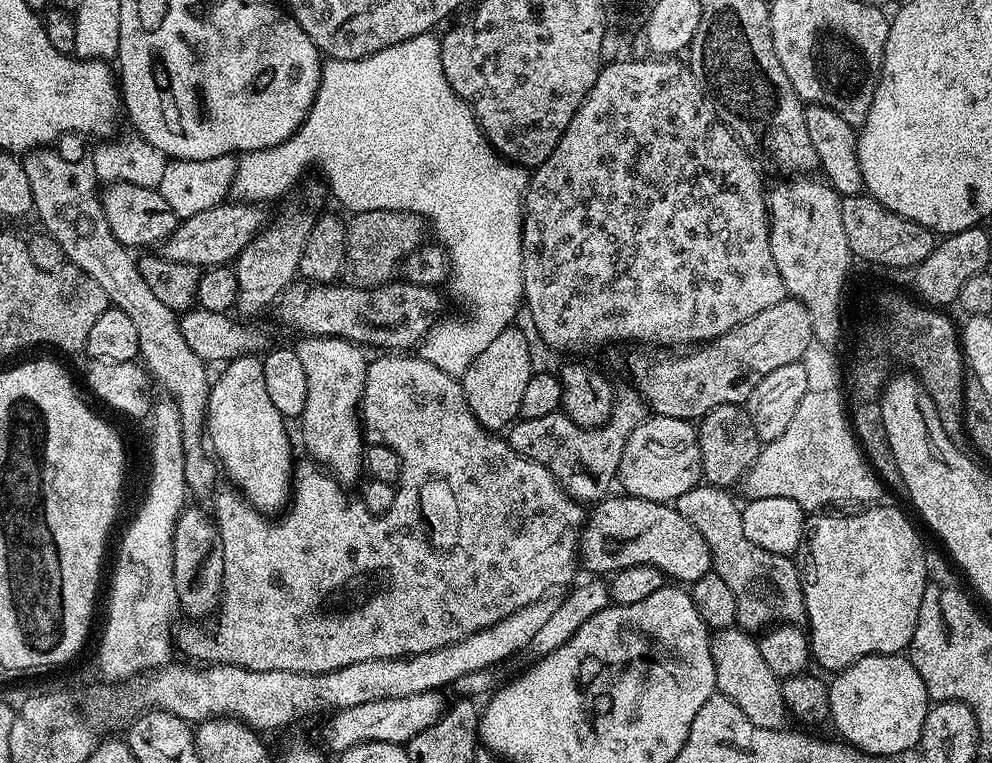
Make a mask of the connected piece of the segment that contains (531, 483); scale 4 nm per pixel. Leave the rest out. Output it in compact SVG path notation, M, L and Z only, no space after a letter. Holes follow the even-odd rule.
M384 354L381 360L372 360L368 365L368 377L364 383L364 398L362 401L362 431L372 444L385 444L390 446L390 450L394 450L394 454L398 454L398 458L402 462L402 474L400 475L400 483L395 489L396 497L393 500L393 506L384 515L377 515L371 513L371 511L365 505L361 497L356 498L348 497L347 492L343 485L331 473L324 470L319 470L319 467L310 460L295 465L292 479L292 493L290 496L290 507L281 515L279 518L269 518L265 513L259 509L252 507L247 500L244 499L243 495L239 491L231 490L232 492L220 492L216 496L216 512L214 511L214 519L217 528L220 529L220 545L224 551L224 590L222 593L222 599L218 611L215 613L216 616L216 632L200 632L199 623L188 622L184 629L177 631L174 636L174 644L177 649L180 648L189 656L189 661L192 662L203 662L205 665L211 666L213 664L237 664L240 668L249 668L251 672L295 672L295 673L309 673L319 674L326 672L338 671L342 667L348 667L352 663L366 663L368 661L386 661L395 660L397 658L411 657L418 655L421 652L434 651L440 647L446 647L448 644L454 643L456 640L462 640L467 636L473 635L474 633L486 628L488 626L494 626L496 622L502 618L506 618L514 614L516 610L522 610L526 606L531 604L541 603L545 599L544 596L547 592L552 592L555 588L567 589L569 585L573 583L572 579L576 576L576 564L578 568L578 545L582 539L582 529L586 523L586 512L582 507L579 500L573 500L563 488L560 487L559 481L556 480L555 476L550 474L550 470L546 470L538 462L533 460L527 460L525 456L519 456L512 447L509 446L507 439L498 437L499 435L493 434L489 429L483 428L480 423L476 420L476 416L470 410L470 406L466 402L464 397L464 390L461 381L455 376L449 376L448 373L438 370L438 366L434 366L430 362L426 362L422 358L417 358L412 354ZM448 504L456 504L456 592L460 592L460 600L456 600L456 592L452 592L452 588L432 588L432 584L436 584L436 580L432 580L432 576L428 576L428 548L424 548L424 532L428 532L428 518L436 518L438 516L438 510Z

